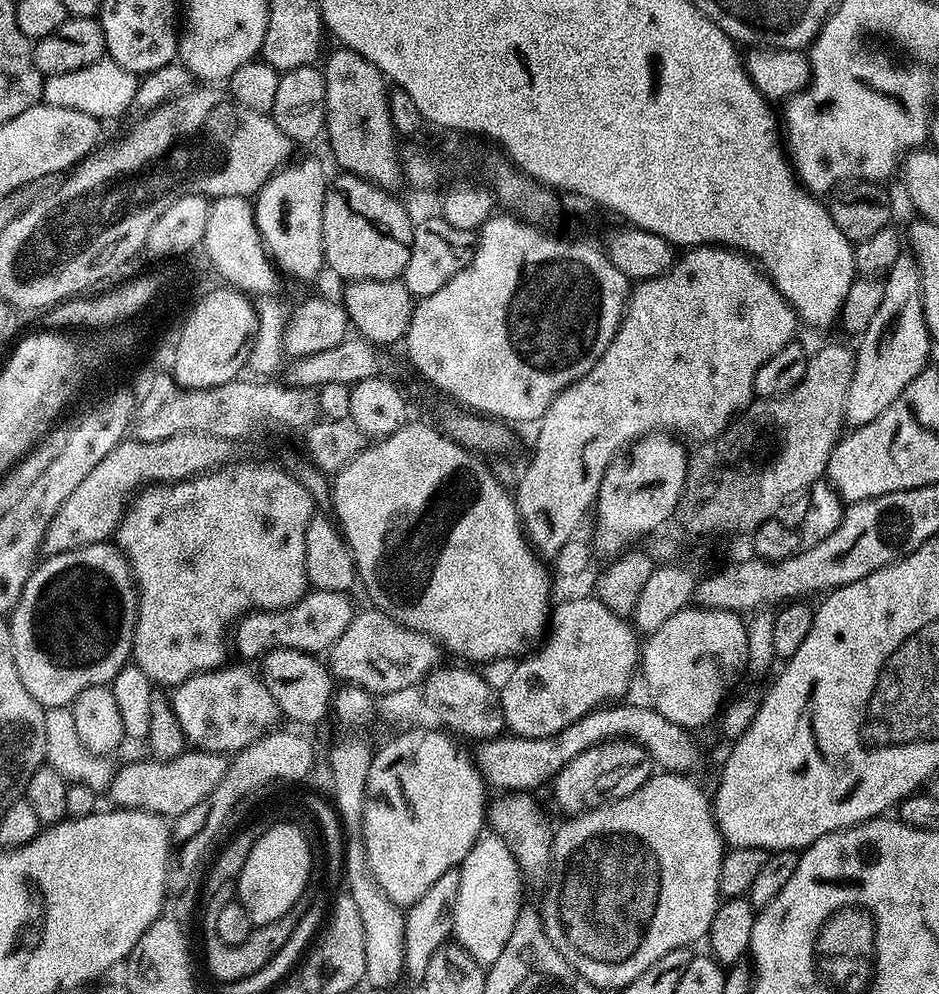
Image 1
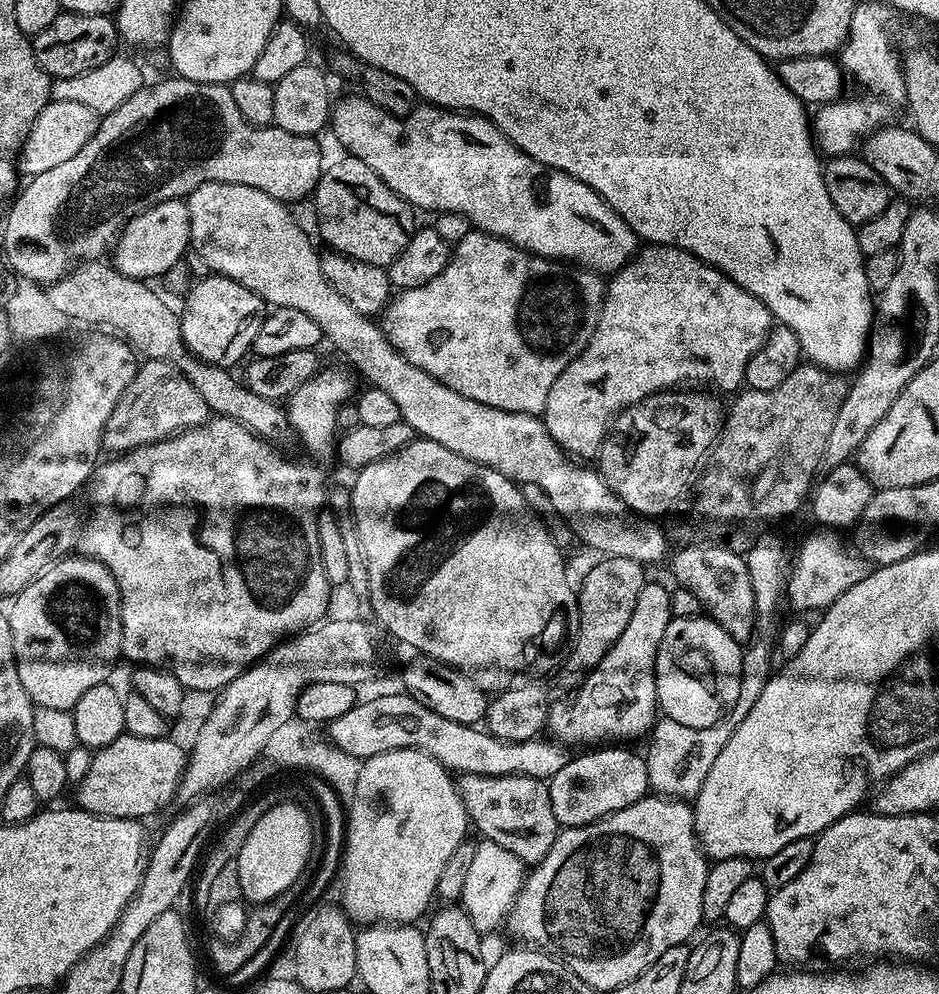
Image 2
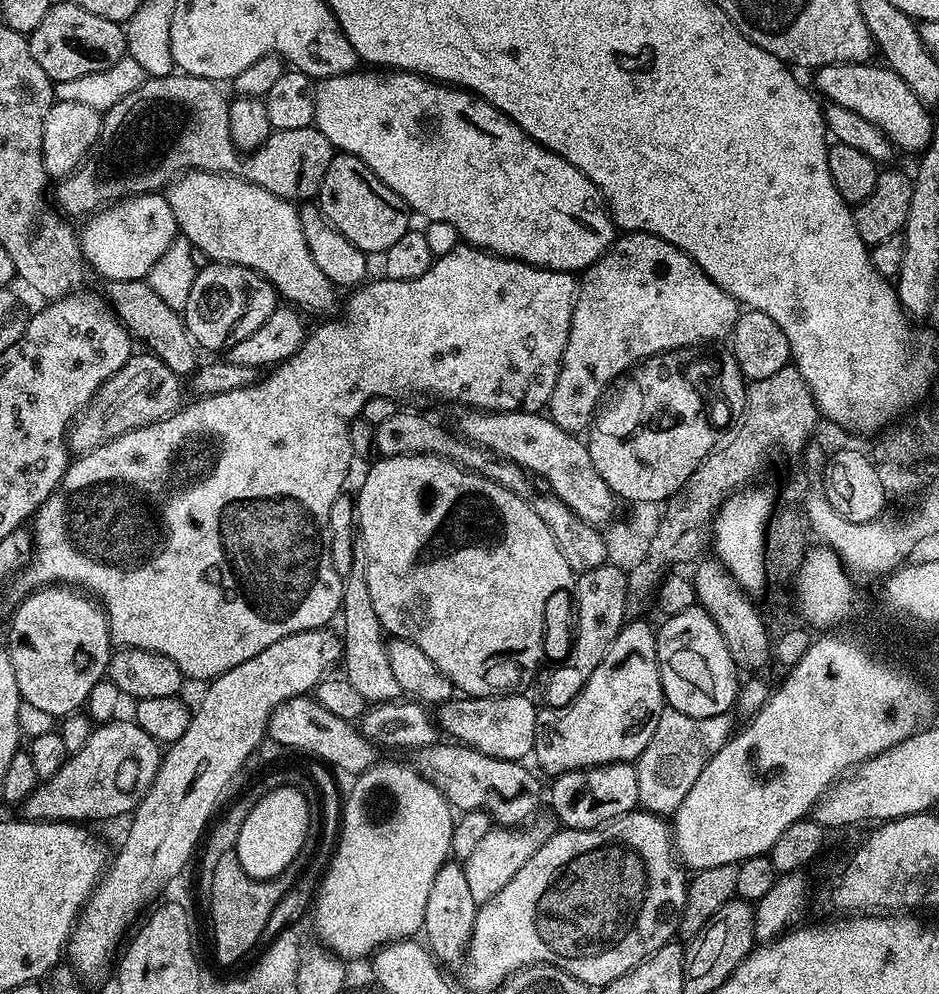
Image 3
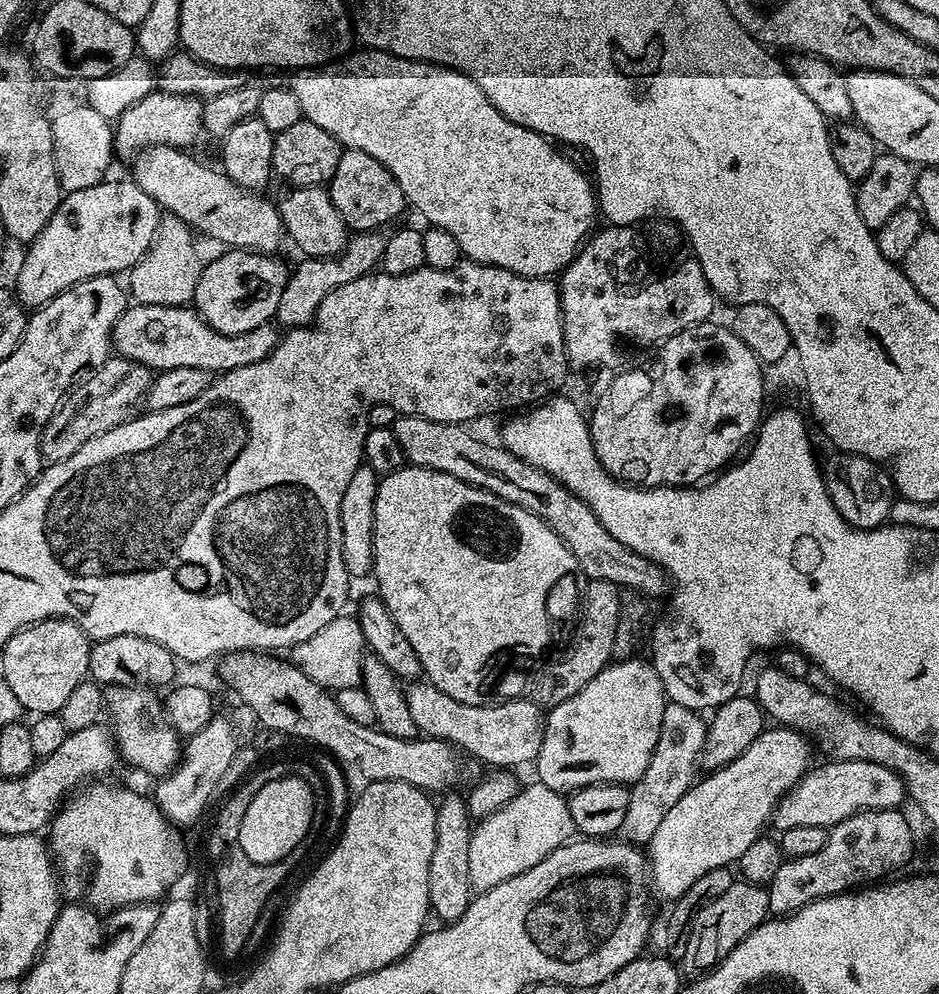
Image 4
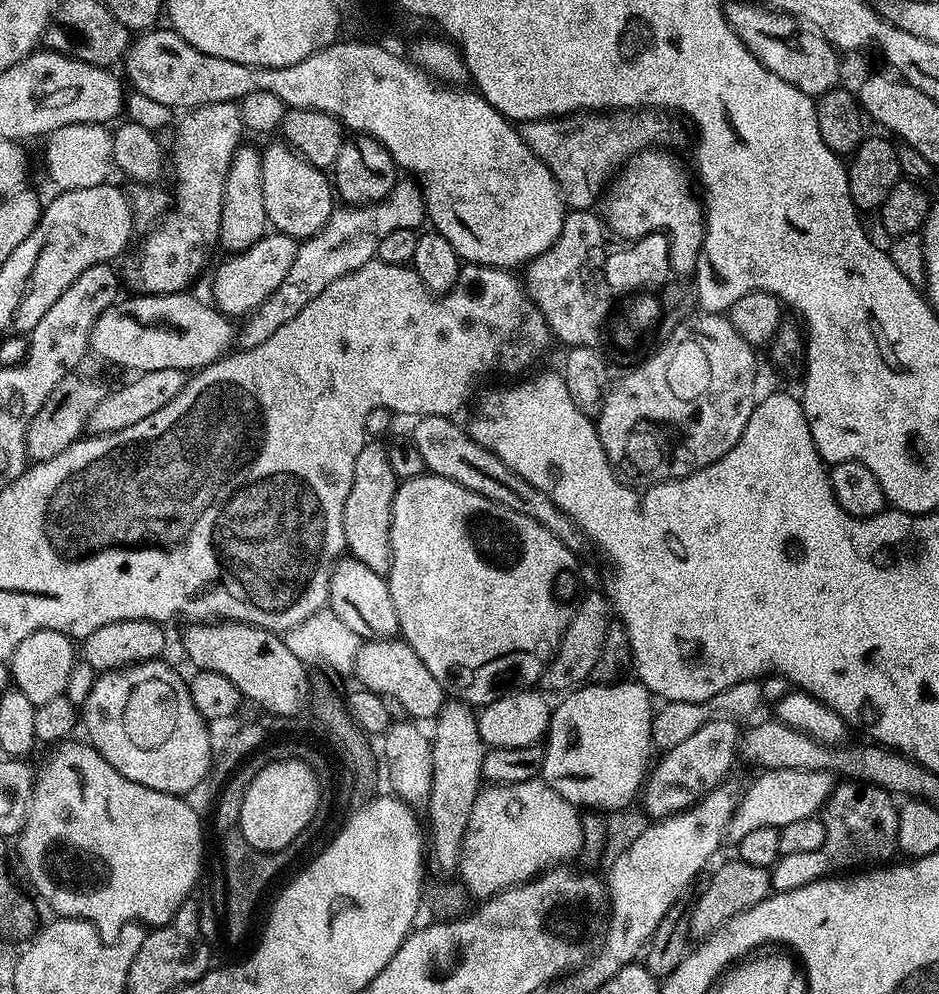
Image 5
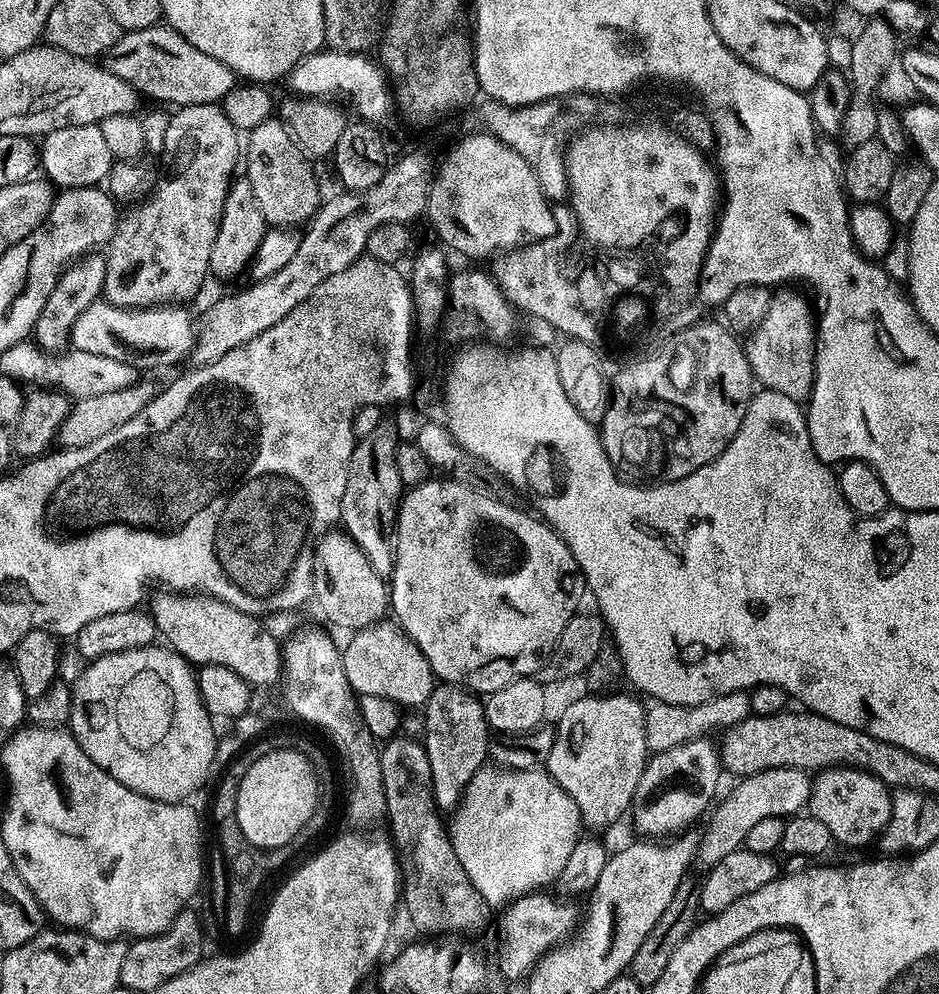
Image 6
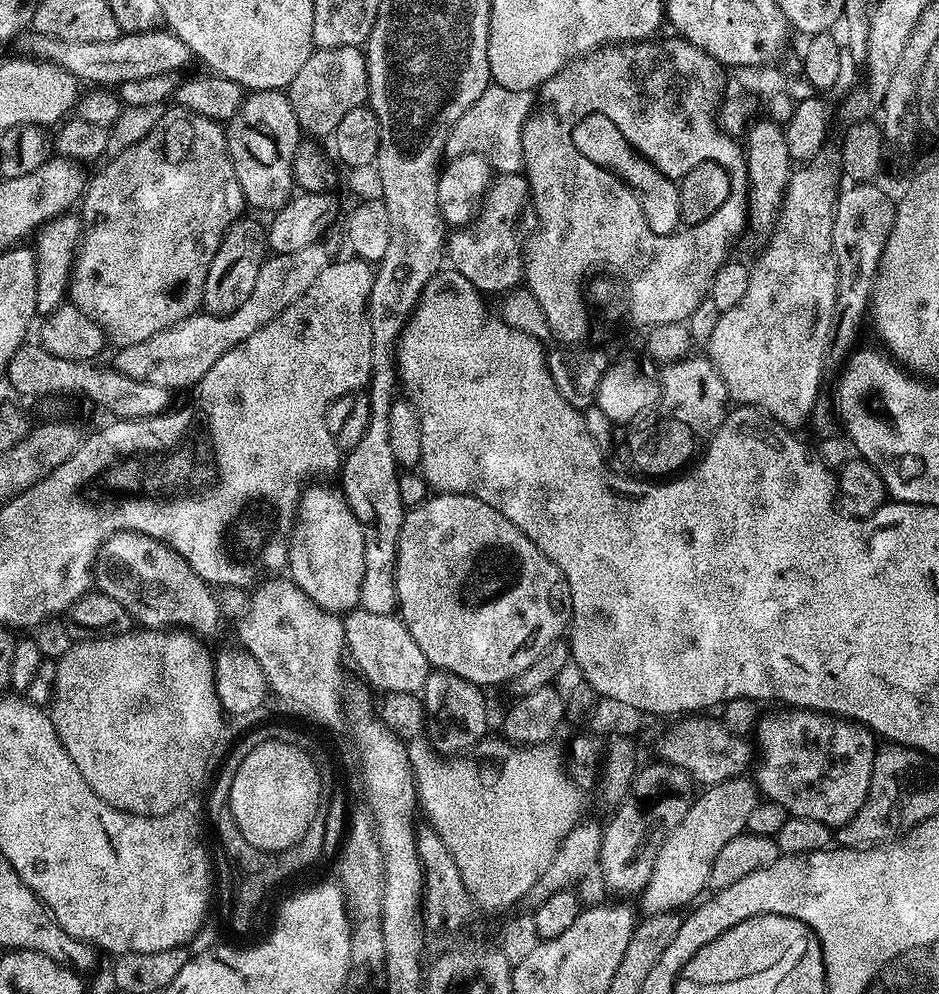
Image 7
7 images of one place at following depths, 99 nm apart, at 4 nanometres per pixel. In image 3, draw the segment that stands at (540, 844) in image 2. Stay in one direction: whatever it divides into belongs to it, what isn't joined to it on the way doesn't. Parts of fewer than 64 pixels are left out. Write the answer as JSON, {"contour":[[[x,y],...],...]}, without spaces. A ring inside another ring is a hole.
{"contour":[[[437,742],[415,749],[417,772],[447,798],[457,813],[487,812],[500,826],[524,826],[540,808],[540,780],[518,760],[482,754],[459,742]]]}

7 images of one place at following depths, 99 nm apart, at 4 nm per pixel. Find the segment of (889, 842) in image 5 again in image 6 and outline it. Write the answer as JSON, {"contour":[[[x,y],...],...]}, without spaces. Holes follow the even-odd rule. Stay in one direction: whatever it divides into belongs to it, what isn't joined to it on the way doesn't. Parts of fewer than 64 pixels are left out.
{"contour":[[[853,766],[826,767],[817,776],[820,777],[811,781],[806,797],[806,812],[828,827],[837,845],[866,844],[883,831],[892,809],[889,785],[871,772]]]}

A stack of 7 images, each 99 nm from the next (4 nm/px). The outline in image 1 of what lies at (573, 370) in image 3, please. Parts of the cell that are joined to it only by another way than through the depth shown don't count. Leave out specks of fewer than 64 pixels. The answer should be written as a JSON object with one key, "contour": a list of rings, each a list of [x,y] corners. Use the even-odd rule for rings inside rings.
{"contour":[[[701,246],[698,248],[689,248],[683,253],[684,257],[677,259],[671,269],[663,272],[661,276],[655,276],[649,280],[639,281],[631,289],[628,303],[624,309],[624,317],[620,320],[618,330],[606,346],[602,358],[594,362],[594,366],[578,382],[566,386],[550,402],[546,414],[541,416],[538,421],[540,429],[536,432],[536,449],[532,452],[532,457],[528,460],[528,465],[524,468],[524,473],[520,476],[520,481],[514,487],[514,499],[516,502],[516,512],[520,516],[520,523],[524,526],[524,534],[528,538],[528,543],[541,557],[556,556],[568,544],[568,539],[580,528],[580,523],[584,520],[584,515],[593,511],[596,503],[596,495],[600,489],[602,478],[610,466],[610,462],[615,460],[621,452],[629,446],[648,436],[651,432],[667,432],[681,441],[696,440],[703,442],[705,440],[714,440],[725,428],[731,425],[734,417],[743,412],[754,399],[752,387],[754,386],[754,374],[768,361],[771,356],[778,354],[782,346],[793,343],[798,325],[798,317],[792,307],[778,294],[778,290],[772,285],[767,275],[749,257],[743,252],[738,252],[730,248],[719,246]]]}

